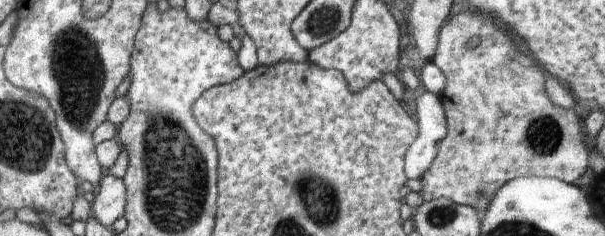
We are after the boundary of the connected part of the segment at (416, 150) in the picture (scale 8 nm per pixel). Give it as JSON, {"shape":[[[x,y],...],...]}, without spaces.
{"shape":[[[427,89],[416,98],[417,137],[409,145],[404,158],[407,179],[419,179],[437,156],[439,143],[447,137],[447,121],[438,95]]]}

